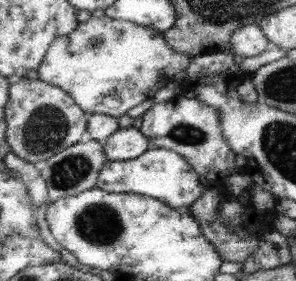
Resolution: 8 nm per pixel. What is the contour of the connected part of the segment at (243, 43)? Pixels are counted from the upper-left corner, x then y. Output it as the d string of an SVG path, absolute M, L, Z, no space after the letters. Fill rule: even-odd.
M259 23L237 29L232 36L230 51L238 59L242 57L259 57L270 47L269 38Z

